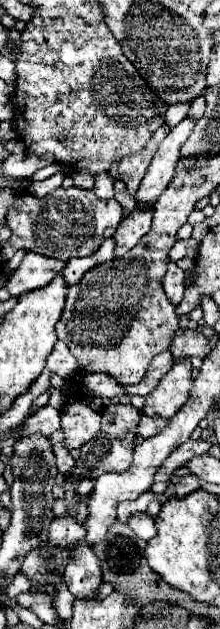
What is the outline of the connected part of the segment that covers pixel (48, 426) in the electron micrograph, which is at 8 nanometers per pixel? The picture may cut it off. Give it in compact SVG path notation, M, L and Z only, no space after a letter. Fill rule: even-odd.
M45 405L35 415L31 415L29 419L23 421L23 431L19 433L19 437L27 437L33 433L43 433L49 437L57 429L59 429L59 409Z

